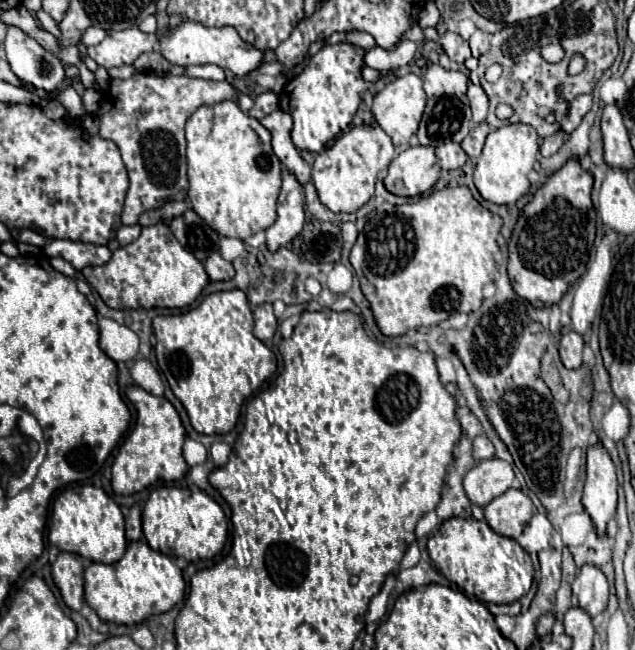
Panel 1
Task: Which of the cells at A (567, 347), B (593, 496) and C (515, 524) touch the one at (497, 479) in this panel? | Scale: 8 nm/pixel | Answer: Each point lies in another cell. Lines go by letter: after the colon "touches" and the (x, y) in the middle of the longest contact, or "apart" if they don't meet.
A: apart
B: apart
C: touches (497, 496)

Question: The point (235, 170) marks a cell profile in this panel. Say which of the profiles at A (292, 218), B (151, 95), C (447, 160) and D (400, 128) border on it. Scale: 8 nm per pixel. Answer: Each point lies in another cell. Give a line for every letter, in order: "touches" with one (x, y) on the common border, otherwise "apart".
A: touches (277, 199)
B: touches (185, 136)
C: apart
D: apart

